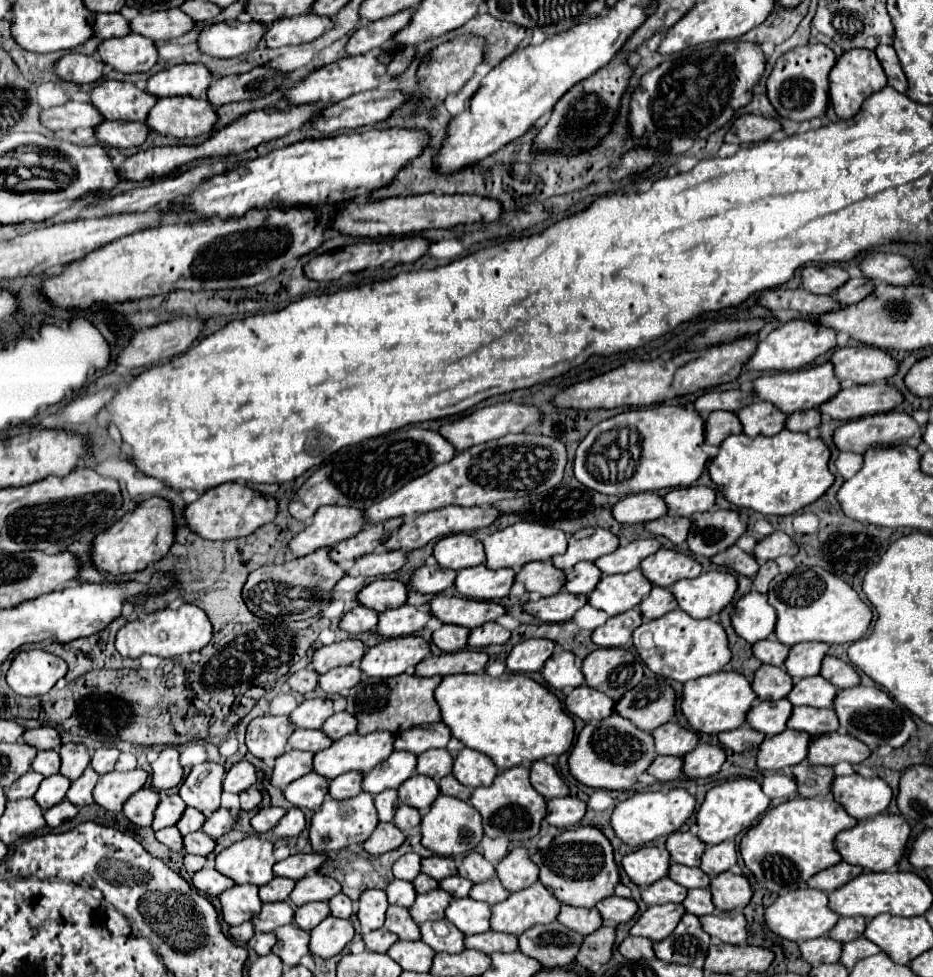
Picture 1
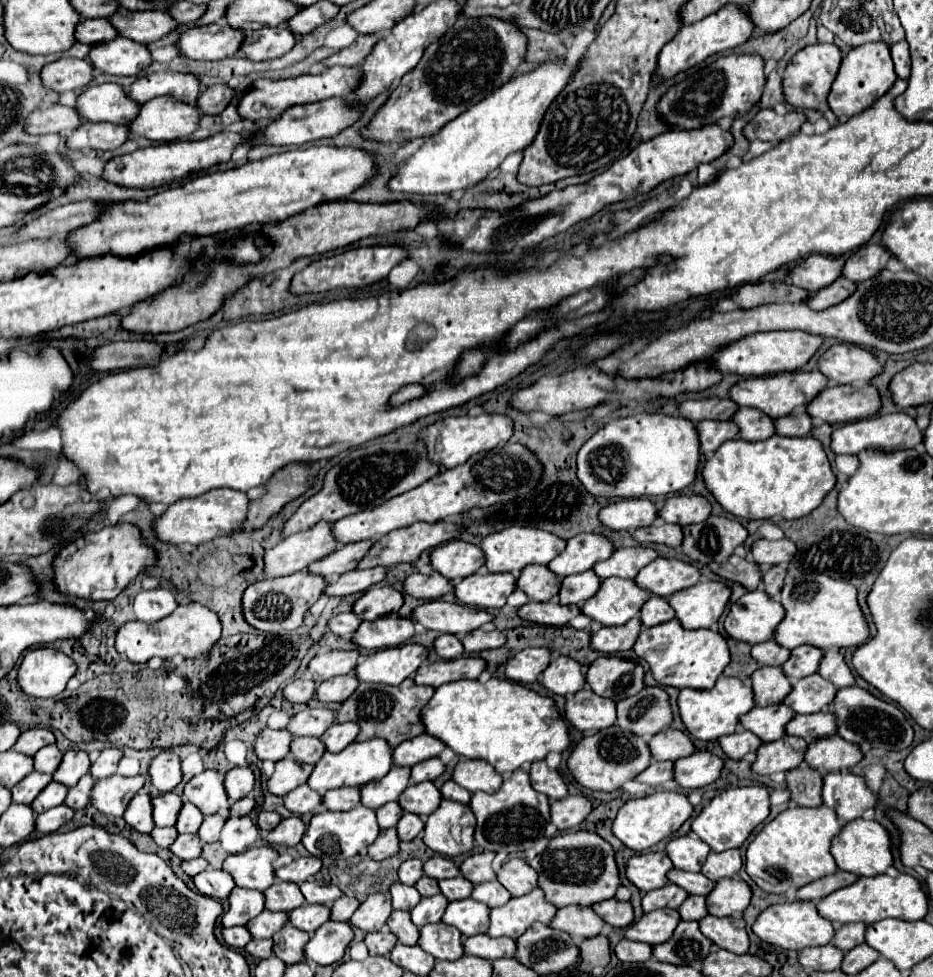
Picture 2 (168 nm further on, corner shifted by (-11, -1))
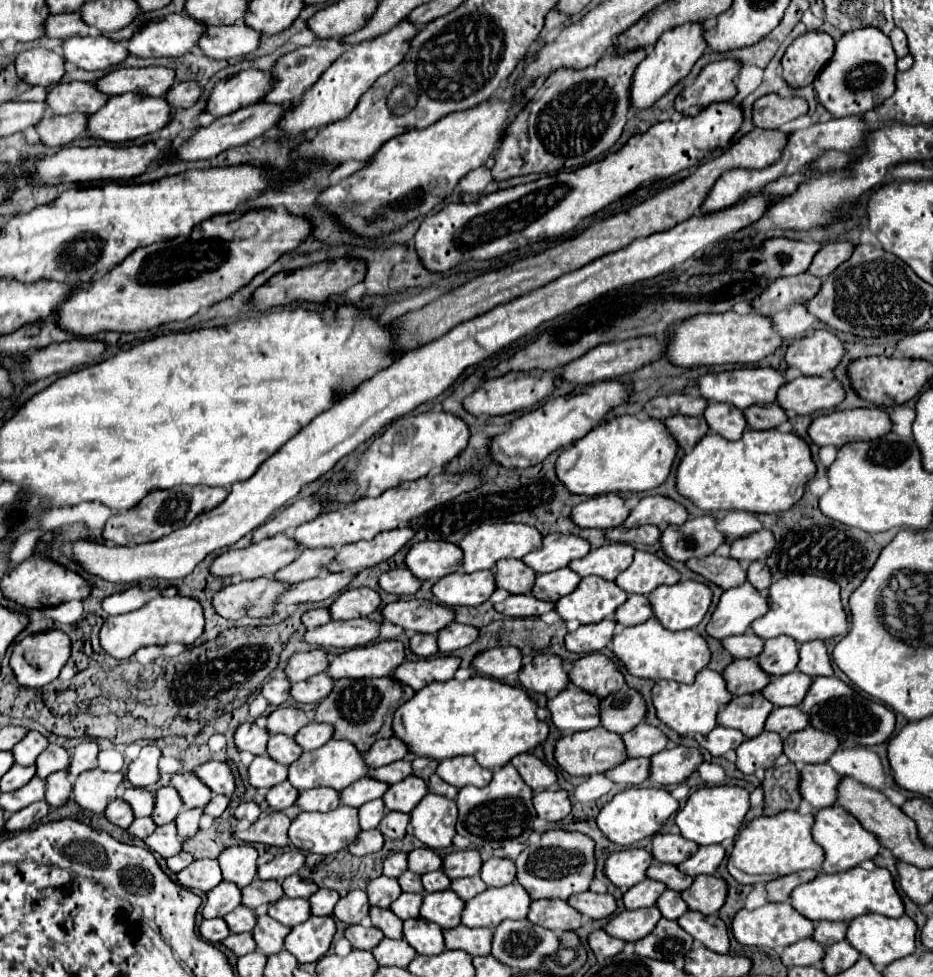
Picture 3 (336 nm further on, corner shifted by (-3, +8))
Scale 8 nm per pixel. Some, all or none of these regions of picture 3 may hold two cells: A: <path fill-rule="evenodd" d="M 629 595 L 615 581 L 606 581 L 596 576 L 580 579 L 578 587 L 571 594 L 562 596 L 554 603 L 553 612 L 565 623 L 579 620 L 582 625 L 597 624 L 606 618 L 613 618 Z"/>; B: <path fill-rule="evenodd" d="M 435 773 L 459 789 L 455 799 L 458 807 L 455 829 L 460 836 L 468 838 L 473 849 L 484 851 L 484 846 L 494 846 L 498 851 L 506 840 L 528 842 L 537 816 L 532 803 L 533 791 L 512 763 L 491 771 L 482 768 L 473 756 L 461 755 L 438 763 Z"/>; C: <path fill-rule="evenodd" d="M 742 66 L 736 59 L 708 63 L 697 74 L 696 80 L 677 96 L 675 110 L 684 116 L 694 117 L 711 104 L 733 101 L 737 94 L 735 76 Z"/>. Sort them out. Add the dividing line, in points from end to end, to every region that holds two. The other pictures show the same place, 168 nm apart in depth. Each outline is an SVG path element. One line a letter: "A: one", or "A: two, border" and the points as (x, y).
A: one
B: two, border (493, 771), (491, 779), (483, 786), (468, 784), (458, 788)
C: one

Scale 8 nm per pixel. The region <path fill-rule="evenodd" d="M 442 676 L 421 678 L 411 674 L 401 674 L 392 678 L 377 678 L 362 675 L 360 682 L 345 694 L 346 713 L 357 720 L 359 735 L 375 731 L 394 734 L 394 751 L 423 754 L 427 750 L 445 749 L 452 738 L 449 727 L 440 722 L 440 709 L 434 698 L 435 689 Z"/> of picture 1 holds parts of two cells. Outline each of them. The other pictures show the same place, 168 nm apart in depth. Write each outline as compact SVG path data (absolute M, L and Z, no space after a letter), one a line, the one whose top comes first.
M406 673L392 678L362 675L360 682L345 694L347 700L345 711L357 720L356 732L359 735L375 731L387 731L396 735L415 726L437 723L440 721L440 709L434 693L441 679L442 676L421 678Z
M443 722L415 726L394 735L394 751L423 754L427 750L445 749L449 739L452 738L449 727Z

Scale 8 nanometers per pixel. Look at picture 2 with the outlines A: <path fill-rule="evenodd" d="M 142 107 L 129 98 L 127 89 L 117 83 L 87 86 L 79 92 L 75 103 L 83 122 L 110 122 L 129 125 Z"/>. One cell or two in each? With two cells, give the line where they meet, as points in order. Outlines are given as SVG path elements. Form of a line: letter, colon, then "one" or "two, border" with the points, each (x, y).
A: one

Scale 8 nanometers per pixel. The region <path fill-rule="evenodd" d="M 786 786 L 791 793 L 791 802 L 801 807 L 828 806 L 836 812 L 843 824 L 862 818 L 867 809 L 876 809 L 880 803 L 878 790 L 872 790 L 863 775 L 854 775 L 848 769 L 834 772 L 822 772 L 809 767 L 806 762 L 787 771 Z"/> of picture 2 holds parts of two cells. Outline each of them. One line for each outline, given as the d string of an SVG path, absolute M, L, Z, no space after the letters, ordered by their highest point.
M806 762L787 771L786 786L791 793L791 802L801 807L821 807L821 792L824 788L824 772L812 769Z
M846 769L825 772L823 777L823 805L833 809L843 824L862 818L867 809L876 809L880 803L878 790L872 790L863 775L854 775Z

